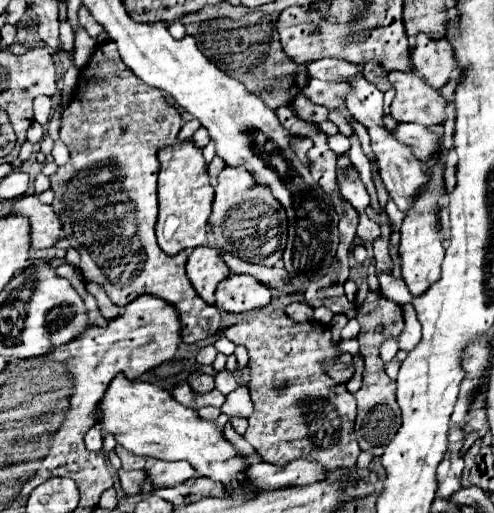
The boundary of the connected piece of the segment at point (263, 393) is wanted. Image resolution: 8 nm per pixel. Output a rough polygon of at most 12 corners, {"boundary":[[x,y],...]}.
{"boundary":[[255,310],[245,440],[263,462],[355,470],[355,396],[331,330]]}

